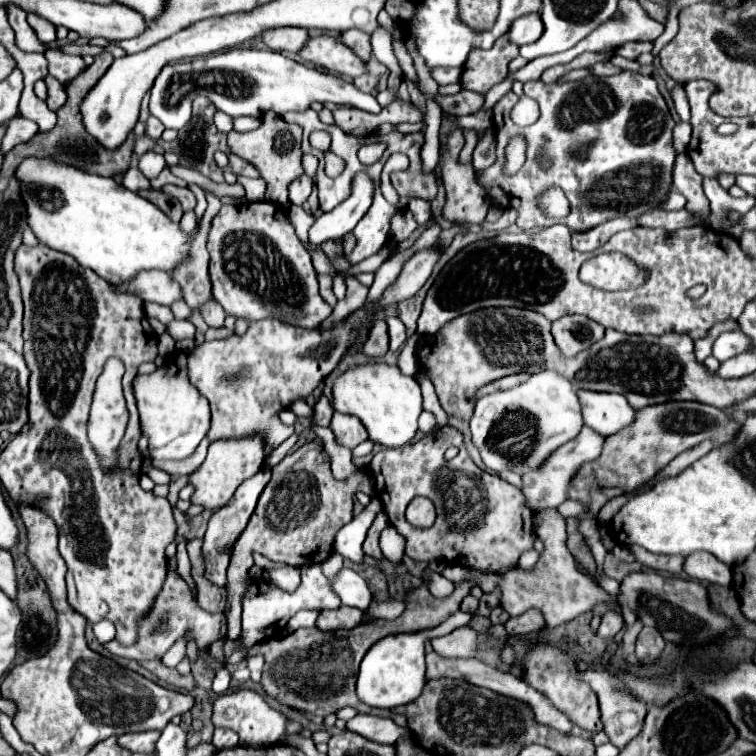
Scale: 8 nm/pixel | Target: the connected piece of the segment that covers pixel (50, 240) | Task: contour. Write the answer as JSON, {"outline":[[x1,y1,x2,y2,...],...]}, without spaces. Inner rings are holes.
{"outline":[[22,161,16,177,22,181,24,201,28,205,28,225,38,237,40,243,50,245,52,249,60,249,62,253,72,255,80,265,94,269,102,279,112,285,126,283,134,279,140,271,160,269,166,273,174,273,180,265,190,257,192,239,188,233,180,229,166,213,162,213,148,199,140,197,134,191,128,191,120,183,108,177,80,173,80,169,68,169,66,165,56,165,54,161]]}

